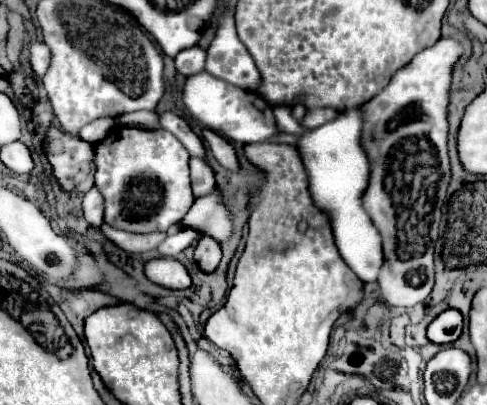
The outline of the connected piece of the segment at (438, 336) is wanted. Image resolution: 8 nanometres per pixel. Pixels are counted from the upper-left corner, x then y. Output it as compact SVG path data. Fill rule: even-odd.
M447 309L431 321L431 325L427 327L427 339L439 345L449 345L459 339L461 327L463 327L461 313L455 309Z

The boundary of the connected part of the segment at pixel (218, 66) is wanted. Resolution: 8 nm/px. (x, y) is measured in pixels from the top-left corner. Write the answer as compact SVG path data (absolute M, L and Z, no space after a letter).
M231 9L223 11L219 17L215 37L207 49L205 69L211 75L225 79L241 89L247 89L247 91L257 89L259 71L257 71L249 51L237 37L235 19L233 19Z

